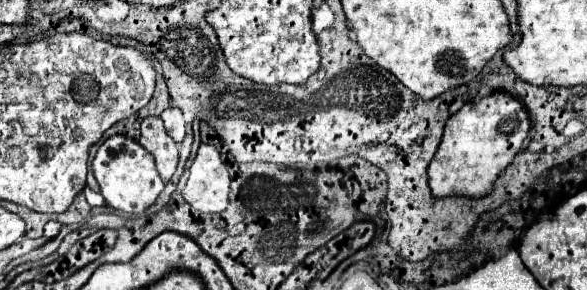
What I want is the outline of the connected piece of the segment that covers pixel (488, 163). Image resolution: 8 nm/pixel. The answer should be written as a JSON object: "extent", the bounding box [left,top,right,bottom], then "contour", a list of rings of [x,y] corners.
{"extent":[429,91,529,197],"contour":[[[495,91],[477,103],[465,103],[455,115],[449,117],[439,149],[429,163],[429,189],[431,195],[451,197],[485,197],[495,185],[495,179],[513,163],[515,155],[523,149],[529,133],[529,117],[521,101],[507,93]]]}

